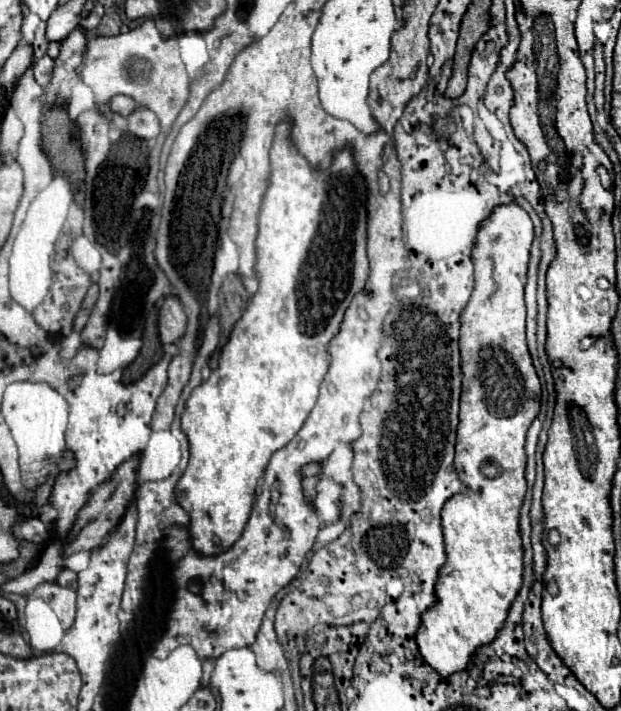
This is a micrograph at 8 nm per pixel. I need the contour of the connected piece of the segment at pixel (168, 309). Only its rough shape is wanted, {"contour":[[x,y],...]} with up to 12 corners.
{"contour":[[170,295],[158,311],[162,343],[178,341],[186,331],[182,303]]}

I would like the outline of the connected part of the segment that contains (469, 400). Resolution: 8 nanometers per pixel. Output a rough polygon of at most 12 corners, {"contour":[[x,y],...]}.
{"contour":[[482,221],[460,315],[446,563],[416,645],[442,677],[522,587],[518,513],[540,381],[534,227]]}

